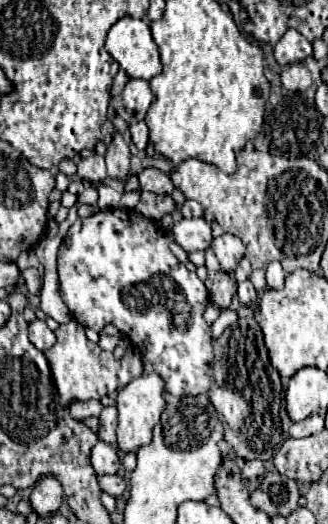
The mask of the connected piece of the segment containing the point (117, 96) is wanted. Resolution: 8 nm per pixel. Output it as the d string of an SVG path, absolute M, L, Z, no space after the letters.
M121 69L117 75L115 75L115 79L113 79L113 85L111 85L111 101L109 101L109 105L115 109L115 113L119 113L121 111L121 91L123 91L123 87L127 85L127 81L129 81L129 75Z

